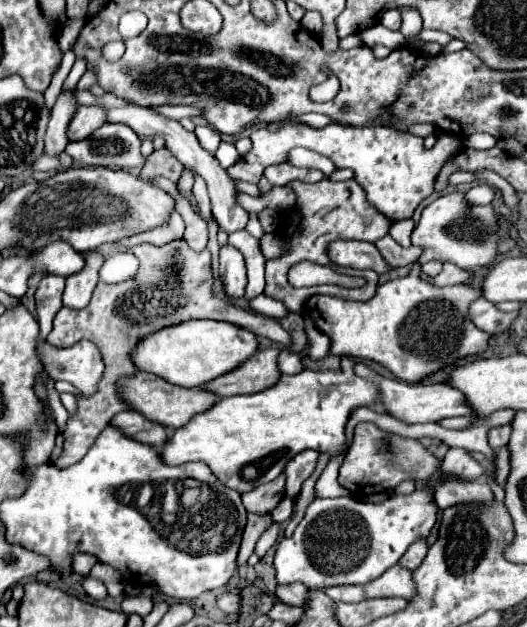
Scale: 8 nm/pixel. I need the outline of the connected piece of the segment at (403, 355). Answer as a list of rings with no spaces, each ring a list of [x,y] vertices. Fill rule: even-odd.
[[[412,269],[406,277],[378,285],[370,301],[344,301],[336,296],[314,295],[307,302],[320,333],[330,339],[330,353],[354,359],[370,359],[388,367],[406,383],[418,383],[458,359],[488,351],[490,333],[476,329],[470,319],[470,303],[482,297],[480,287],[452,285],[436,287]]]

